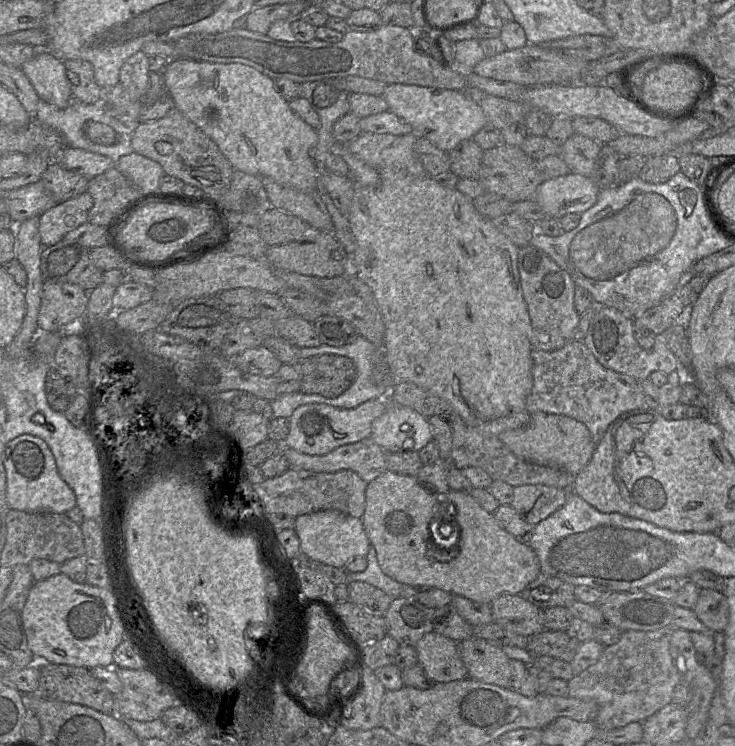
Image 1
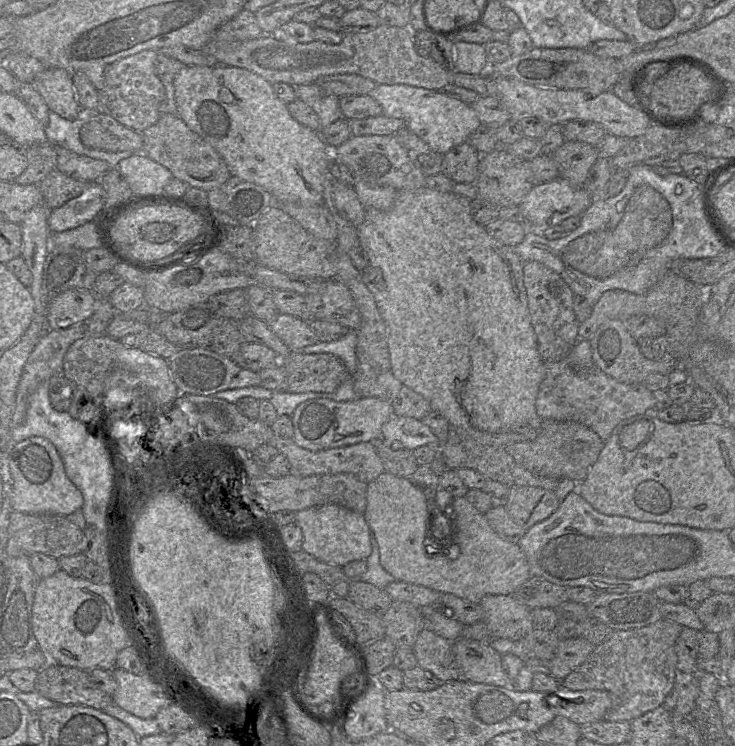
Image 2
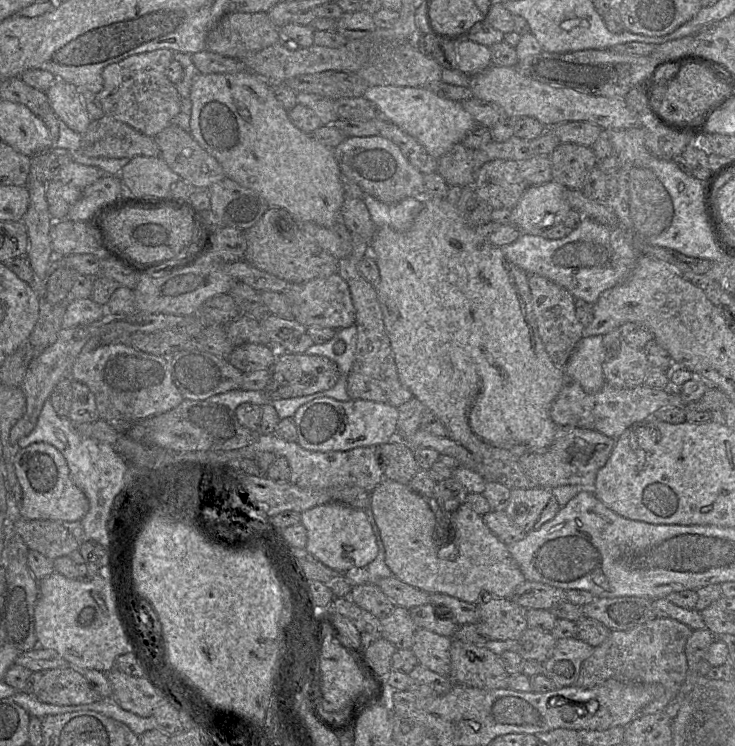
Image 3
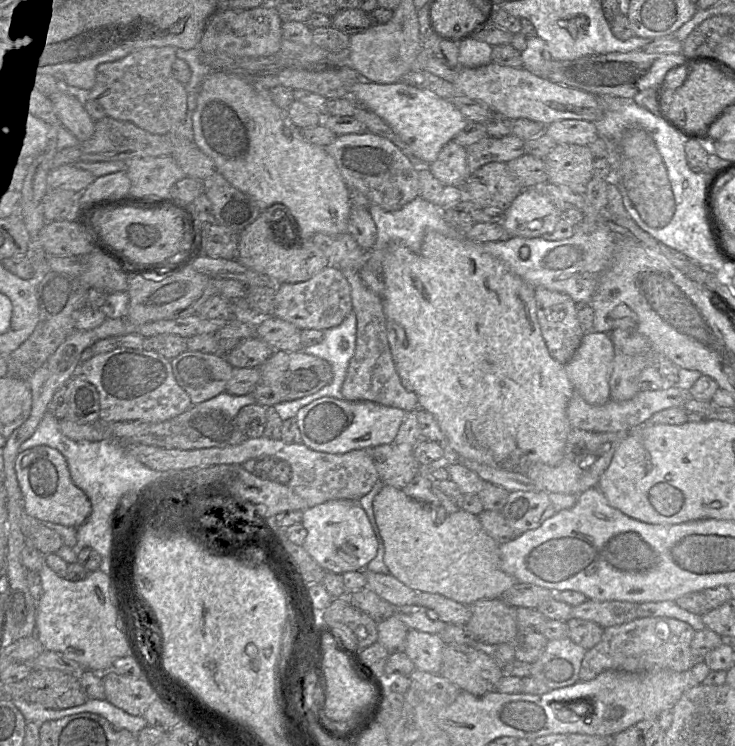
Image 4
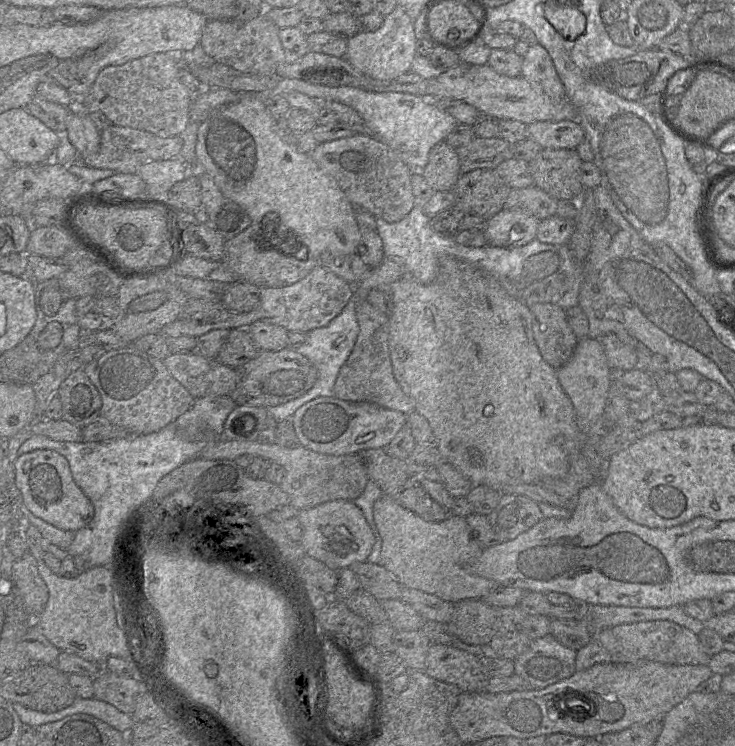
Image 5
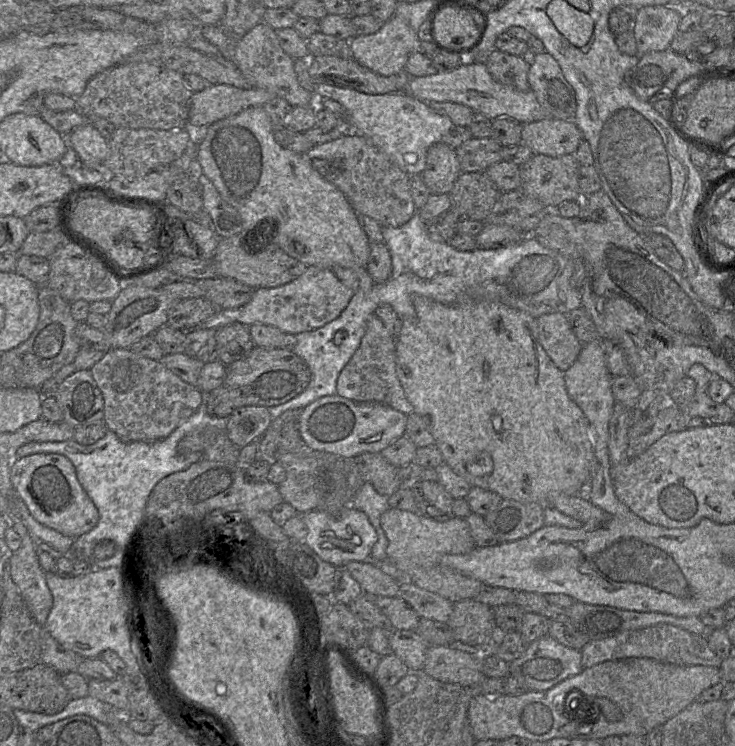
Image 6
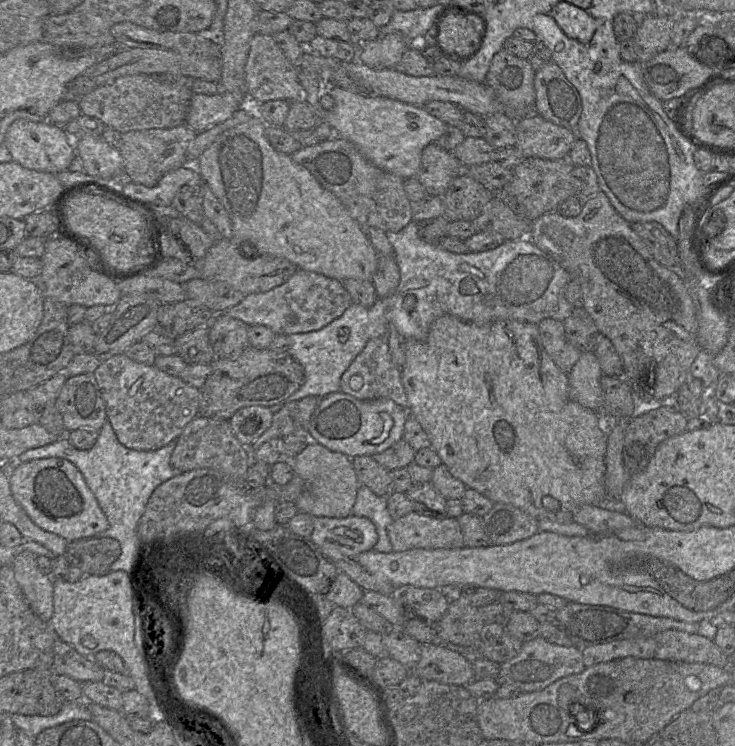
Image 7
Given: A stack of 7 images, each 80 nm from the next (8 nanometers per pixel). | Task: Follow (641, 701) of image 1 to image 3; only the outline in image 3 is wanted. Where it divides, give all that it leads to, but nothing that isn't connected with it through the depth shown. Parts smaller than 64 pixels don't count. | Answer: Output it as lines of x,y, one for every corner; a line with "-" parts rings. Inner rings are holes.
656,617
629,630
610,630
606,640
594,647
592,654
582,663
574,686
592,688
609,679
658,683
664,686
665,693
646,705
640,715
664,711
671,699
677,697
689,671
685,646
691,634
689,626
667,617

